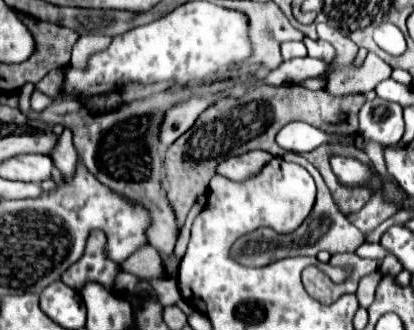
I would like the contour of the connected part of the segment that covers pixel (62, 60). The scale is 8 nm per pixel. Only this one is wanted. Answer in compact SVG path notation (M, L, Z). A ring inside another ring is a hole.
M19 16L27 28L33 32L33 38L37 40L37 52L25 62L25 74L27 82L37 84L43 76L47 76L51 70L67 66L71 48L75 44L77 32L57 28L55 24L41 24L33 18Z

